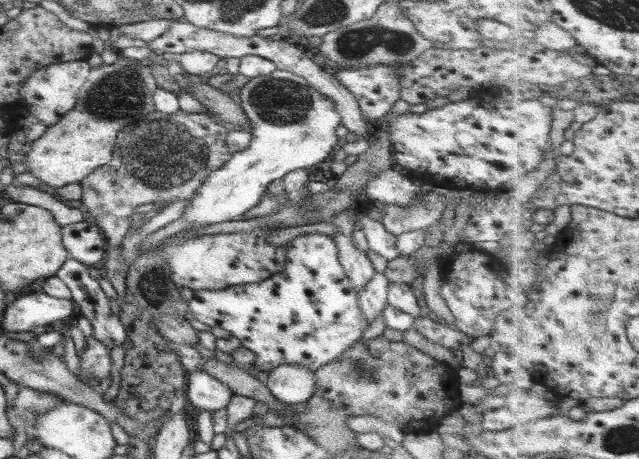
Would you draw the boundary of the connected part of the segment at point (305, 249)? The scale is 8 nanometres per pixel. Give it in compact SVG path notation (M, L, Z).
M301 233L285 244L285 263L279 273L257 285L241 285L226 291L200 289L186 303L193 319L207 327L229 331L241 346L253 353L256 358L252 365L258 371L268 371L281 364L299 364L314 372L333 361L367 329L368 323L357 307L357 294L339 263L333 239L323 233Z

